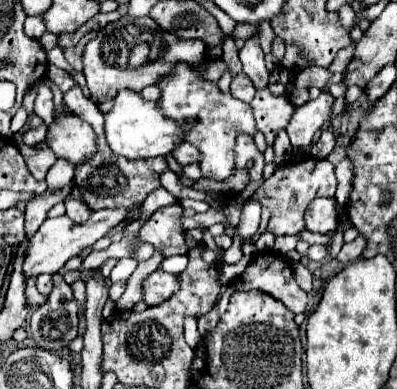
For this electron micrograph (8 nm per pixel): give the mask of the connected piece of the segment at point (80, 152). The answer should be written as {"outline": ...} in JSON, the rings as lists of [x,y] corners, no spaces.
{"outline":[[[65,115],[47,127],[45,143],[73,163],[81,163],[95,155],[95,133],[91,125],[75,115]]]}

